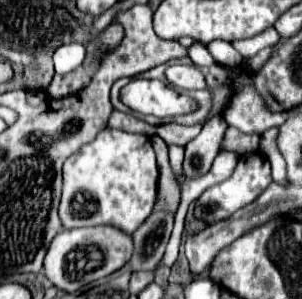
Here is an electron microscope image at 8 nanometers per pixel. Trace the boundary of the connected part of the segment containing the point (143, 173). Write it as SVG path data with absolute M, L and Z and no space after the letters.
M104 129L64 163L60 221L66 229L112 225L132 235L152 213L158 183L156 153L146 135Z

